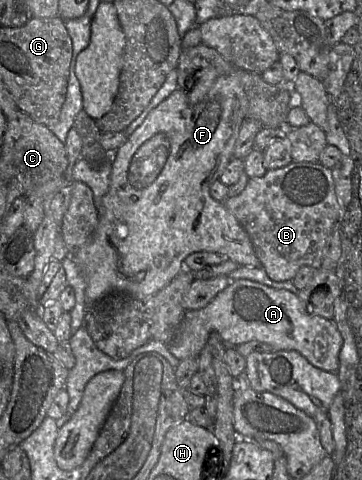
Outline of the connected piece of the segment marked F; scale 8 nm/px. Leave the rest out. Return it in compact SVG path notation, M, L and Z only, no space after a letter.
M221 76L219 77L197 104L191 104L180 89L172 92L164 101L149 112L144 122L128 136L126 142L116 150L115 159L112 164L110 183L107 193L99 200L95 200L95 206L98 212L98 224L93 232L91 240L78 250L68 252L67 257L76 264L79 271L86 281L86 308L95 306L99 301L112 293L122 293L130 295L136 299L145 300L158 291L166 287L183 269L183 261L185 258L195 252L212 252L224 256L227 260L231 260L240 266L245 267L261 267L253 249L248 233L239 223L236 217L230 213L223 205L223 202L214 200L209 192L209 185L214 180L220 181L220 176L229 161L233 157L233 149L238 136L239 128L246 118L248 110L248 98L244 91L243 85L237 76Z

